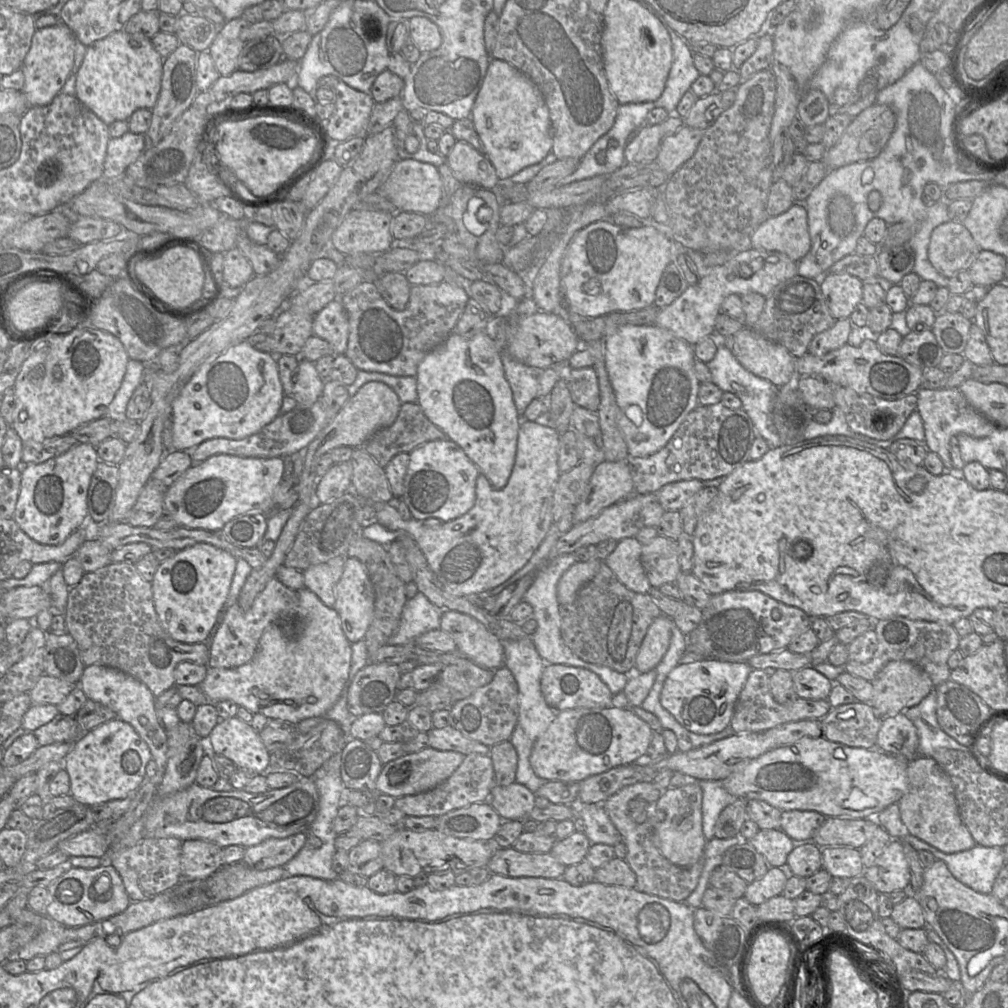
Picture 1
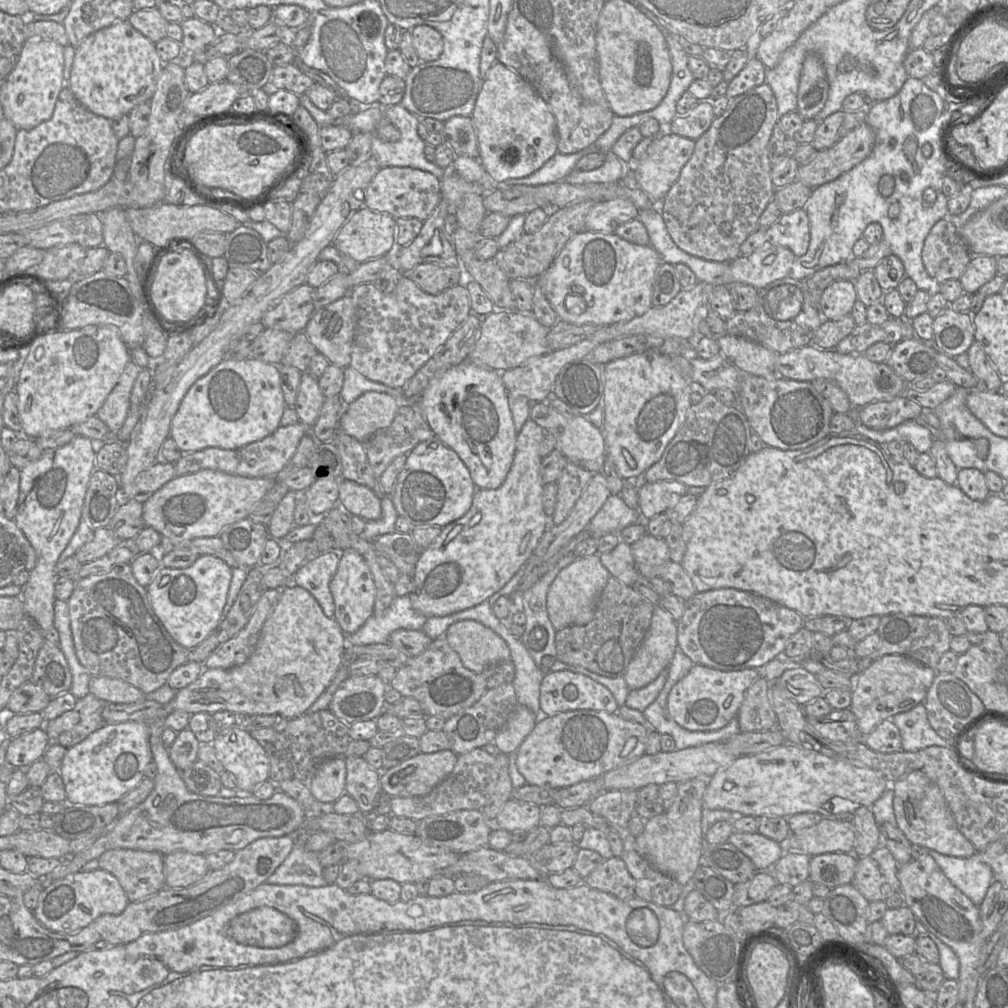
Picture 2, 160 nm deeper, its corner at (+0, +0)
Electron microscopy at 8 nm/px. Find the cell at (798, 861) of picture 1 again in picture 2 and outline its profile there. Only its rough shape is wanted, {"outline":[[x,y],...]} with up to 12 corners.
{"outline":[[786,851],[773,866],[778,884],[809,879],[811,857]]}

